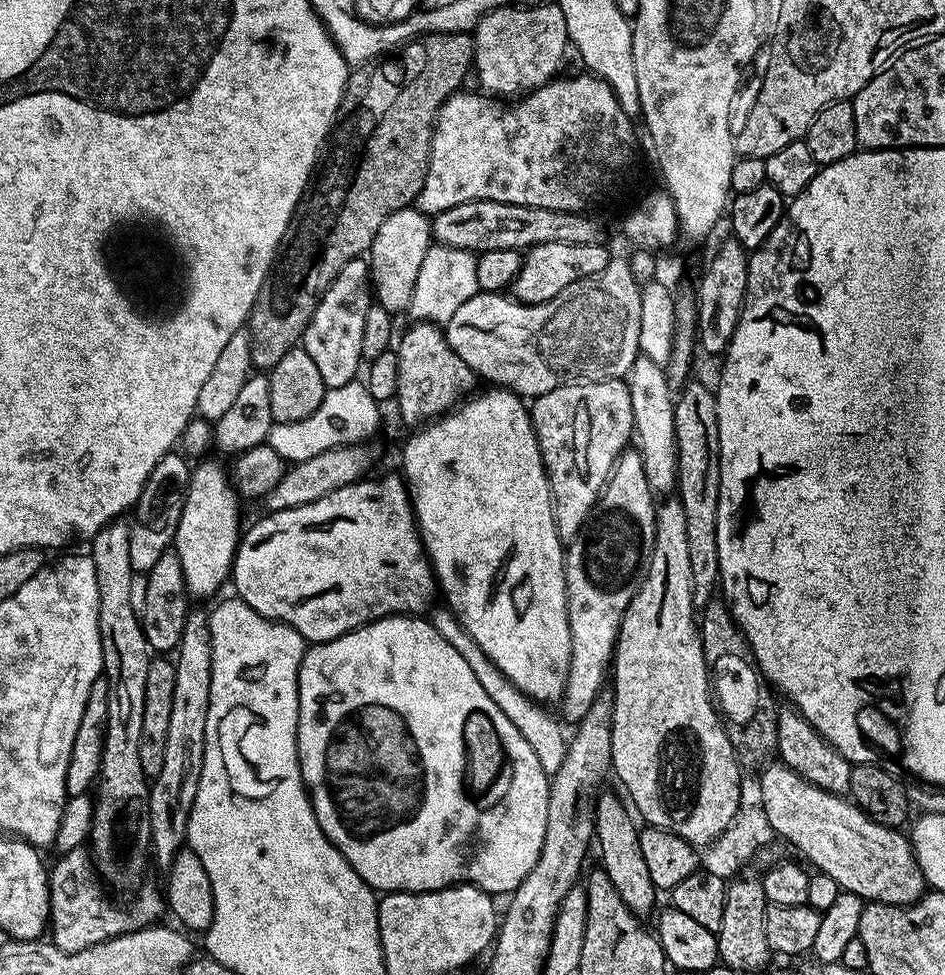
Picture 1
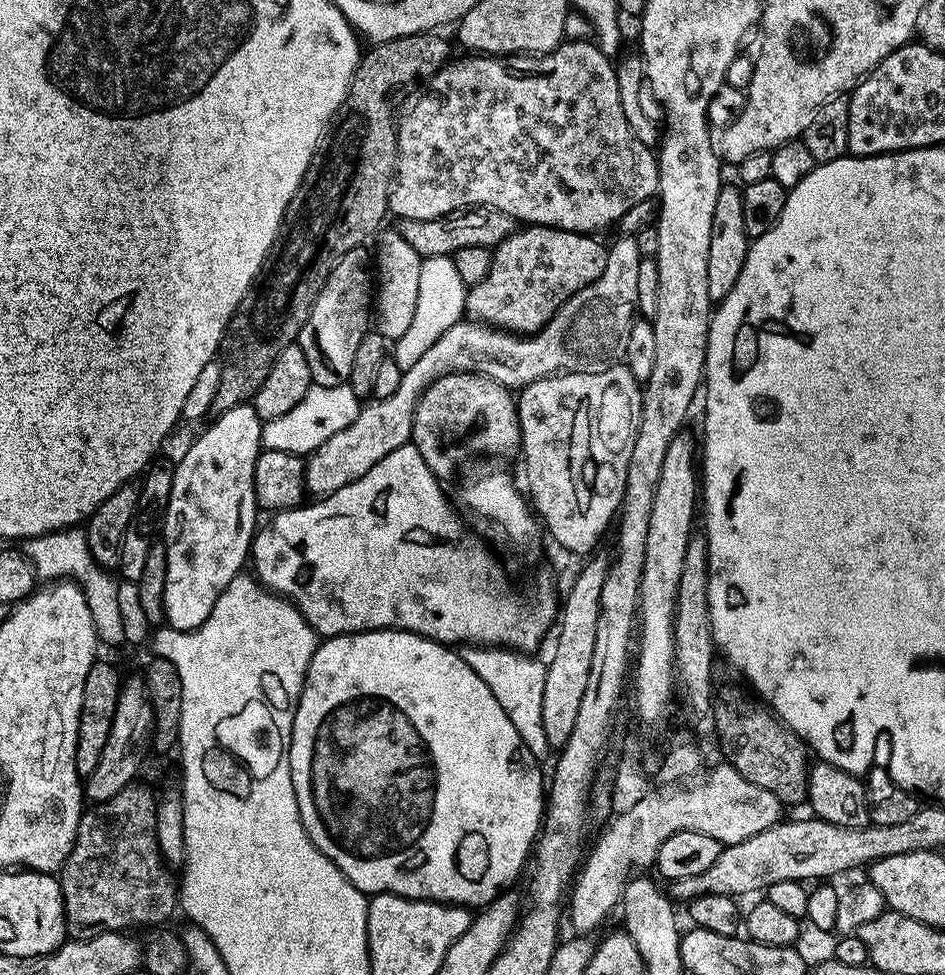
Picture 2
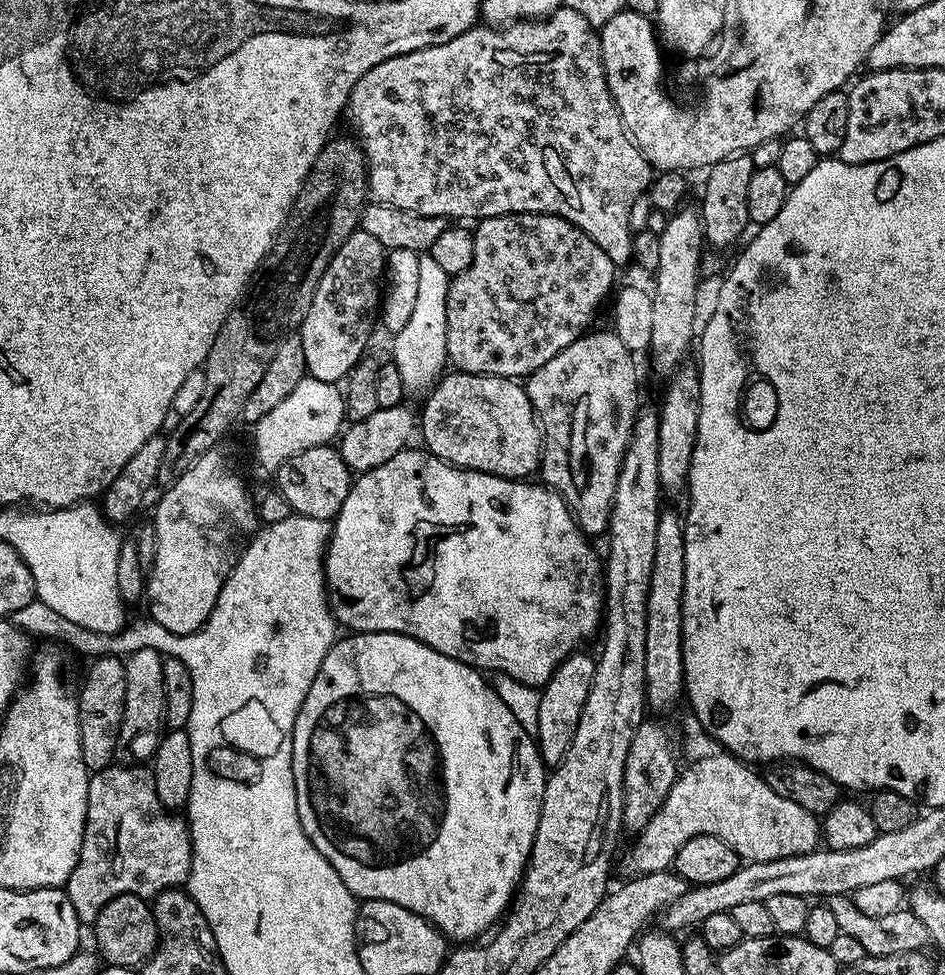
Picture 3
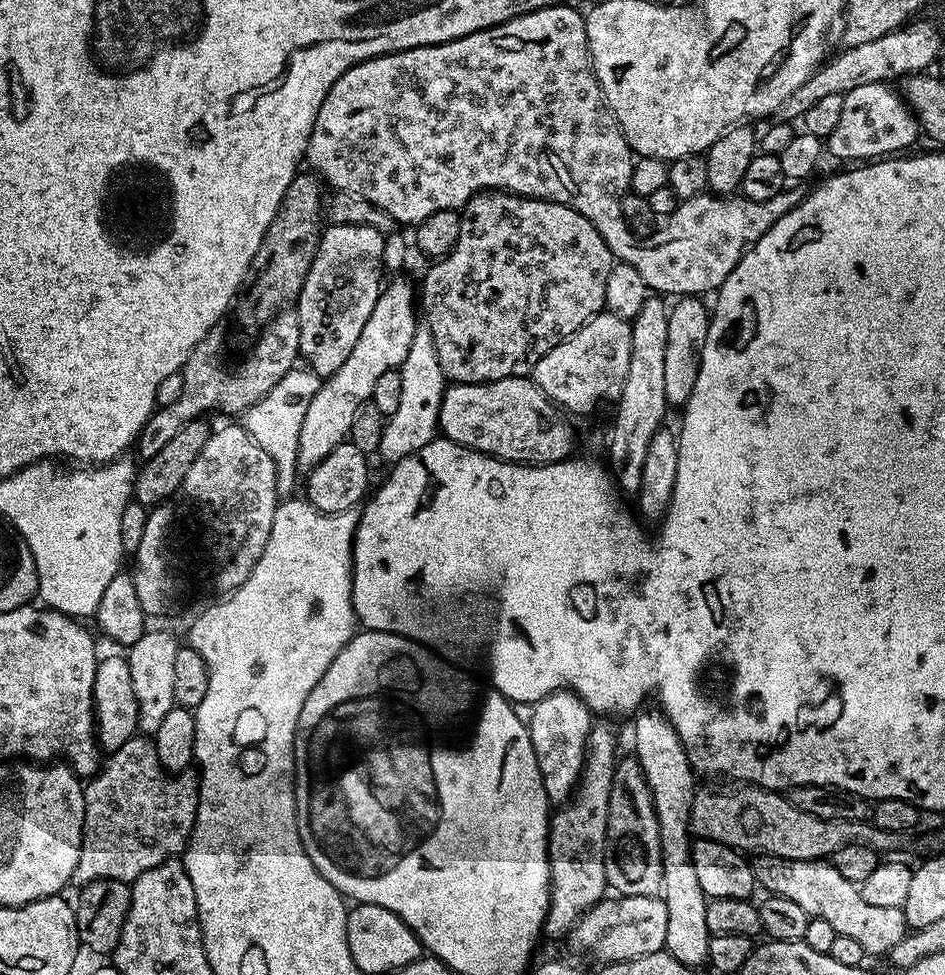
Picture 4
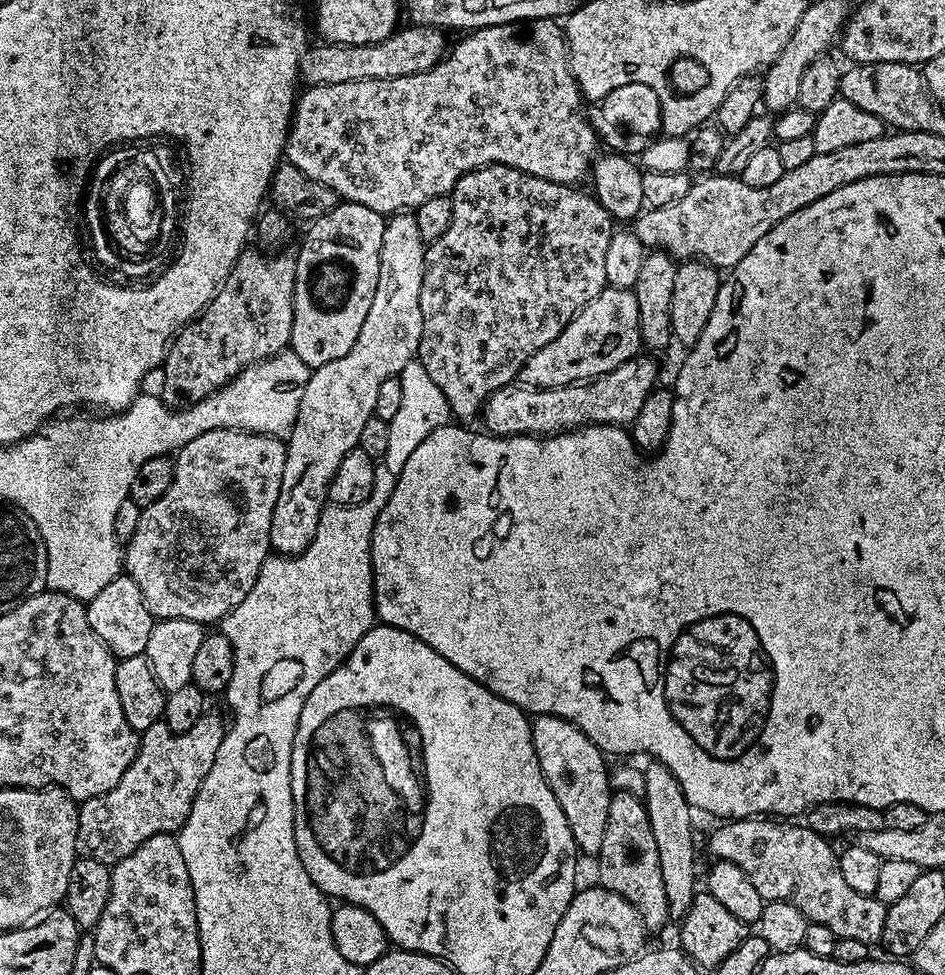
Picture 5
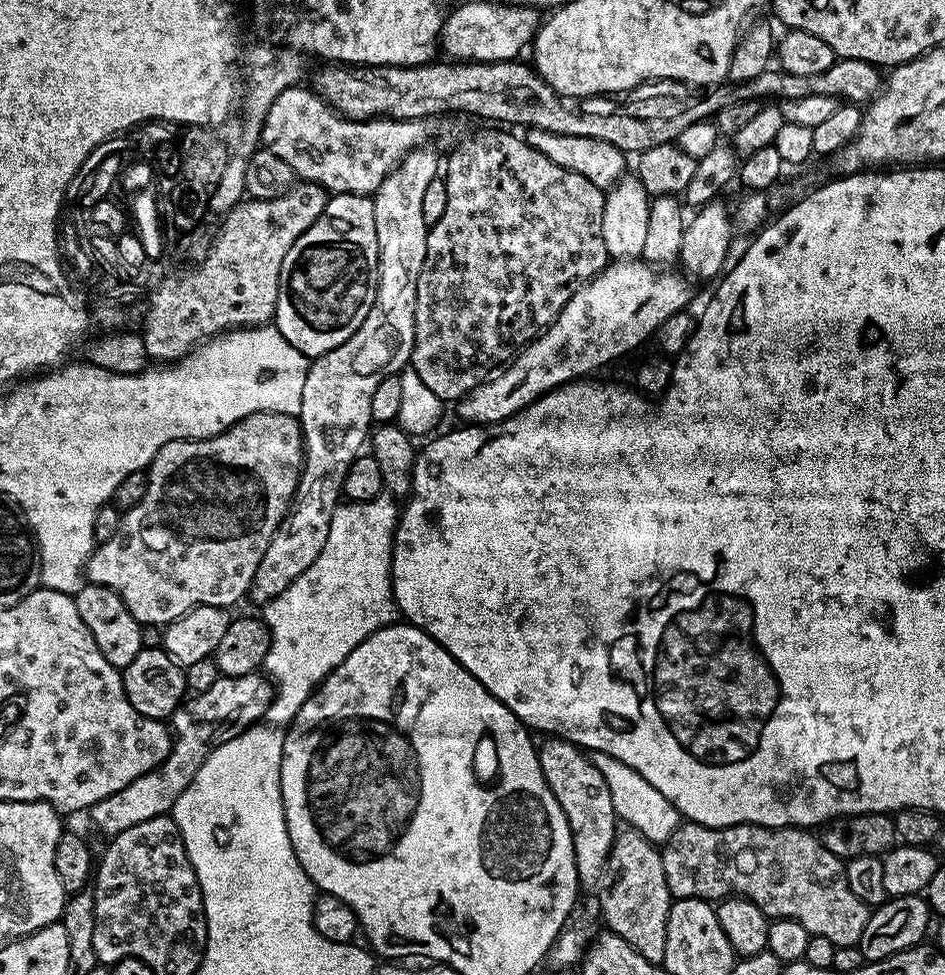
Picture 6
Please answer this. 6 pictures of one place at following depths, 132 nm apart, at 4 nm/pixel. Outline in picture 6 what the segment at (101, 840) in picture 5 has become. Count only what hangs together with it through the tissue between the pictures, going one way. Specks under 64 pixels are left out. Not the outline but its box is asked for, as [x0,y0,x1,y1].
[90,671,273,838]

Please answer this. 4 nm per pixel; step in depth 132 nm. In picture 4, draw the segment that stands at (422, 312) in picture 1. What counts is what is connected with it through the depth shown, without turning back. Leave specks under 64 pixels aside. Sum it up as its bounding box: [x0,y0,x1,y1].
[378,325,446,464]

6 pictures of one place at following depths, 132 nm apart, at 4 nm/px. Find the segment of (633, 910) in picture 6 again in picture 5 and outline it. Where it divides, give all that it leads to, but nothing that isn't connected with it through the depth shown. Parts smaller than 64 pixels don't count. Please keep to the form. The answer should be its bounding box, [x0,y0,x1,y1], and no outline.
[598,792,670,929]

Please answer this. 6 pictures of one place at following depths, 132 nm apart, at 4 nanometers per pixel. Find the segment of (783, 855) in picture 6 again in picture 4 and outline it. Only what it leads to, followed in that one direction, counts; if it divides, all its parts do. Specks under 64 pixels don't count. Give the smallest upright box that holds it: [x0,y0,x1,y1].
[751,855,910,957]

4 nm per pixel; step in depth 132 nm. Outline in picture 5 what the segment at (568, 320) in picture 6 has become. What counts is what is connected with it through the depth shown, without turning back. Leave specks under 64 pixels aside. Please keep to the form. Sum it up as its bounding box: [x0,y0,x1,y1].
[522,287,641,388]

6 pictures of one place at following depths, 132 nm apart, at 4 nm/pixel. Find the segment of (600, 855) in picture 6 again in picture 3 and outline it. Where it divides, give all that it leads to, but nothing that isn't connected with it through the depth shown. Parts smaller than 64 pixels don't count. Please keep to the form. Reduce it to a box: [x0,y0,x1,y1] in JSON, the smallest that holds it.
[534,650,596,765]

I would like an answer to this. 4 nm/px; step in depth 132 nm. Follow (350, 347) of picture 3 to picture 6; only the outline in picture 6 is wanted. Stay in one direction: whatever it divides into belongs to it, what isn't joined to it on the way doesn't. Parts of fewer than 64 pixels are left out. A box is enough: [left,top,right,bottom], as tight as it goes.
[274,192,379,358]

